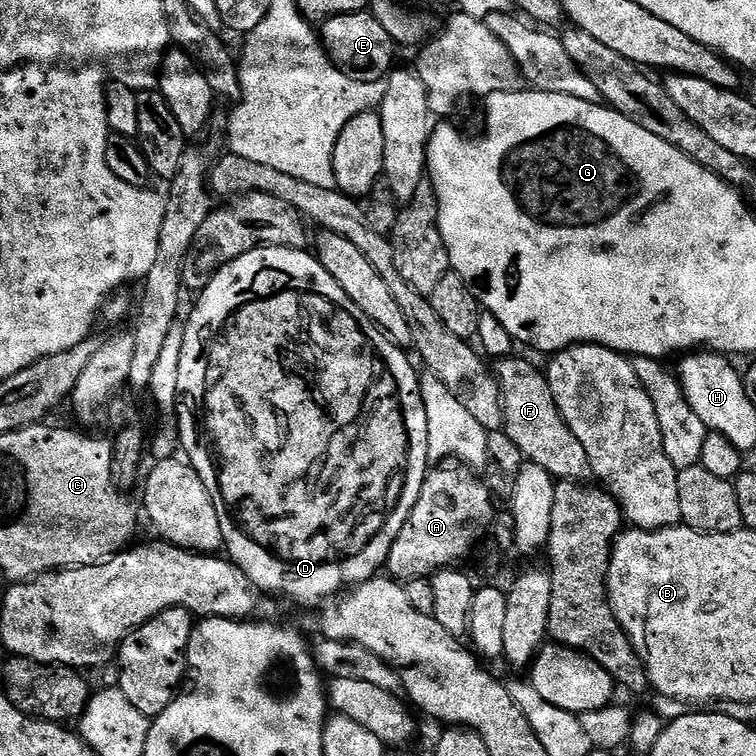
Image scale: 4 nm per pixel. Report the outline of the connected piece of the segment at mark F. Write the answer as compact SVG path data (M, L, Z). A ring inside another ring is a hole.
M513 354L497 359L495 361L496 368L494 364L496 383L500 386L500 402L504 406L503 432L514 442L514 446L518 446L518 450L522 450L527 463L542 466L542 470L550 473L553 480L557 482L587 481L592 476L592 467L588 461L586 446L582 446L582 442L578 442L578 438L574 438L574 430L570 430L570 426L562 418L562 414L554 402L554 394L548 385L547 375L541 369L539 372L530 361L519 360L518 356Z

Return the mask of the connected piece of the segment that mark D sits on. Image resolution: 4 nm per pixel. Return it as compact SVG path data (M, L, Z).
M267 246L255 248L253 252L242 254L230 261L226 266L218 269L212 281L200 291L195 300L196 305L193 306L192 313L188 316L188 322L186 321L183 325L184 341L182 342L182 356L178 371L178 403L174 408L175 414L177 413L176 424L180 427L178 444L181 449L184 447L185 454L183 453L183 455L186 457L187 463L191 464L192 469L198 474L198 478L202 478L202 482L206 482L206 490L210 490L210 498L214 498L214 510L218 510L218 522L222 522L224 548L232 563L238 565L252 579L253 584L260 589L261 593L277 592L280 596L289 596L296 604L316 604L319 600L324 599L324 601L327 601L329 598L335 597L353 586L360 586L365 581L373 579L379 573L376 571L379 568L381 571L387 565L388 558L392 555L394 542L398 538L402 526L406 526L406 522L410 518L410 514L420 497L424 480L430 471L426 406L422 402L422 394L420 393L420 376L418 371L416 372L415 366L408 361L409 353L388 339L373 320L366 318L366 314L362 314L362 310L358 310L358 306L354 306L354 302L350 302L350 297L346 294L346 290L342 290L342 286L338 286L338 282L334 282L334 278L330 278L327 270L321 266L315 255L308 250L270 248Z

